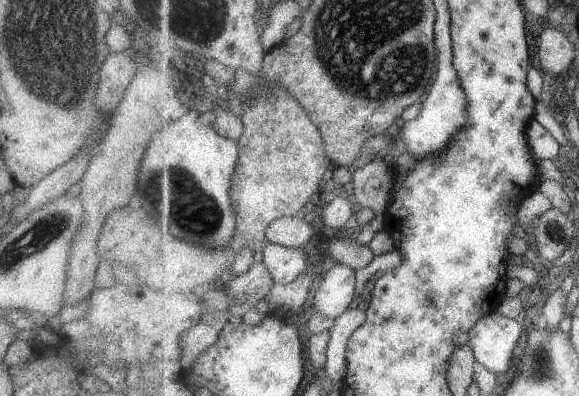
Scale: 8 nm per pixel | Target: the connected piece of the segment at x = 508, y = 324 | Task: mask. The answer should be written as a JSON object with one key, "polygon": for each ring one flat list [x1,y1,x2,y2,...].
{"polygon":[[495,311,479,319,479,324,469,333,469,345,473,347,480,365,497,374,507,373,513,367,523,331,525,326,521,325,521,321]]}

